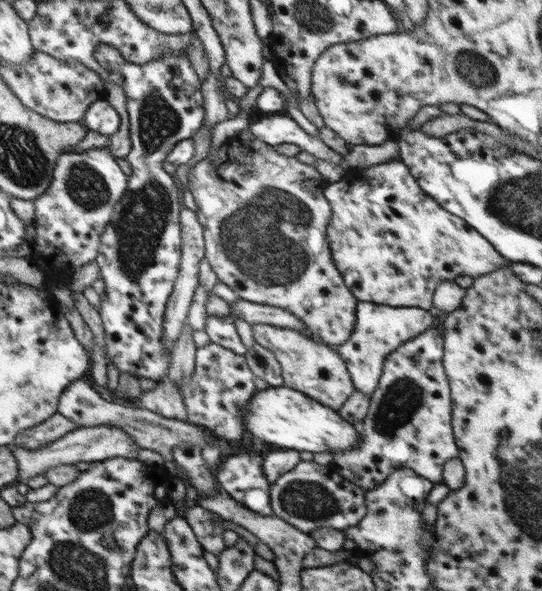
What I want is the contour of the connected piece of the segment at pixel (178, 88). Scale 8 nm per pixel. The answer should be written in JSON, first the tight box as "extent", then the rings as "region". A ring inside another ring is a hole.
{"extent":[95,54,204,379],"region":[[[162,54],[159,60],[147,64],[128,64],[124,74],[124,94],[127,99],[127,111],[130,122],[132,150],[125,159],[132,166],[128,177],[127,190],[122,196],[100,236],[100,248],[95,261],[100,267],[100,277],[106,284],[105,301],[100,304],[106,342],[106,353],[120,370],[136,377],[164,379],[170,367],[171,352],[164,352],[162,326],[167,301],[172,295],[173,286],[180,273],[182,250],[180,210],[184,207],[176,180],[164,170],[163,162],[168,152],[181,140],[192,139],[203,125],[204,112],[202,81],[192,69],[188,54],[172,56]]]}

